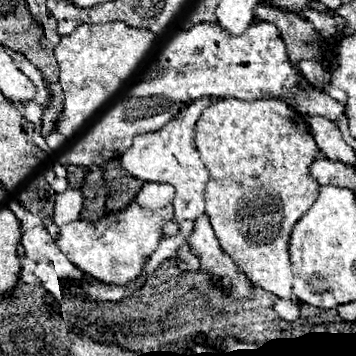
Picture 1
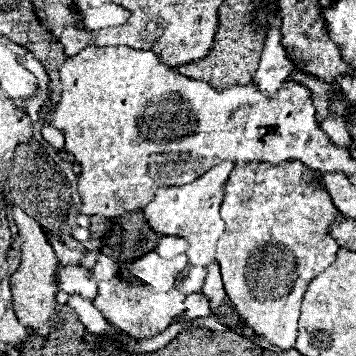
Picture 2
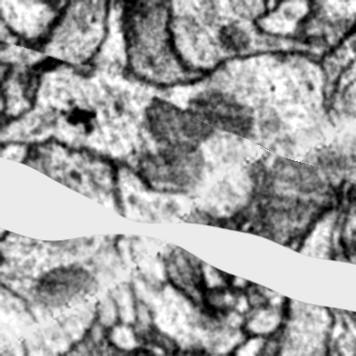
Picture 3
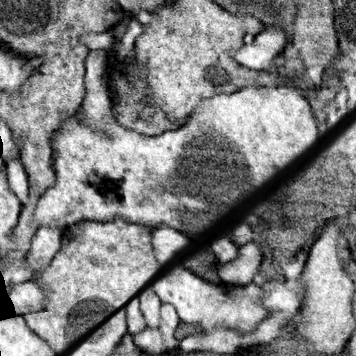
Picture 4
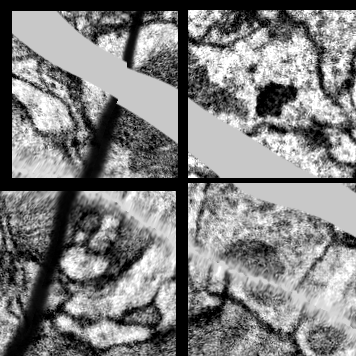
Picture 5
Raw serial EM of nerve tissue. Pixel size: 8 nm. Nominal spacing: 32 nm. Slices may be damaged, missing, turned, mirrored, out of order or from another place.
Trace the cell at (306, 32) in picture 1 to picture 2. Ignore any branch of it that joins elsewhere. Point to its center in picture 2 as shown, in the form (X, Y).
(324, 94)

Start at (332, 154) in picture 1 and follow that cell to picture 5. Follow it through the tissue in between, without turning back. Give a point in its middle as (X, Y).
(344, 149)

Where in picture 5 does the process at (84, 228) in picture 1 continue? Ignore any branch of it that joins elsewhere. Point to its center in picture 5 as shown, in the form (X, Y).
(136, 287)

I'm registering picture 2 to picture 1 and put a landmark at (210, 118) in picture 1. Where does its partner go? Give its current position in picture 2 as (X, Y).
(235, 179)

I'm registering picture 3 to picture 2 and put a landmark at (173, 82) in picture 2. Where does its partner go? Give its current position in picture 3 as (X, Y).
(212, 88)

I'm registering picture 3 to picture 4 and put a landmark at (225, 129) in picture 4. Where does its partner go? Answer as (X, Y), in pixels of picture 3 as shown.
(234, 87)

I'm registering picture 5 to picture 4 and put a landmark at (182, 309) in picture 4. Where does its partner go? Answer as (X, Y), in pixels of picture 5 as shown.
(148, 293)

